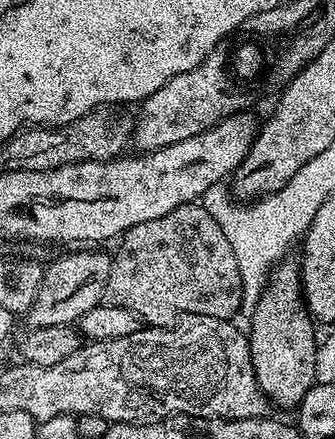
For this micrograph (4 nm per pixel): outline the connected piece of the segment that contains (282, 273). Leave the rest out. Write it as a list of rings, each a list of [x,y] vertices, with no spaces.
[[[278,265],[273,268],[271,278],[251,312],[253,319],[247,326],[249,337],[249,360],[257,378],[261,394],[277,407],[296,409],[303,397],[317,382],[315,361],[319,346],[319,335],[313,332],[315,320],[309,314],[301,294],[301,272],[296,266]]]

